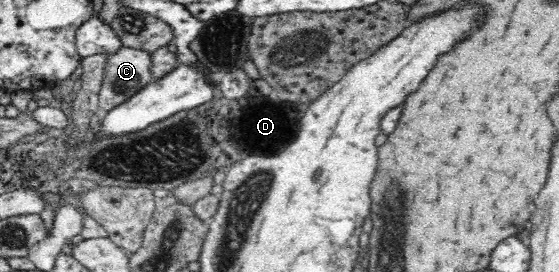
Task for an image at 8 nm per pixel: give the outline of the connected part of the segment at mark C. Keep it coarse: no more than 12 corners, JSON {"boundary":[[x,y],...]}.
{"boundary":[[117,48],[98,104],[109,111],[153,79],[150,52]]}

